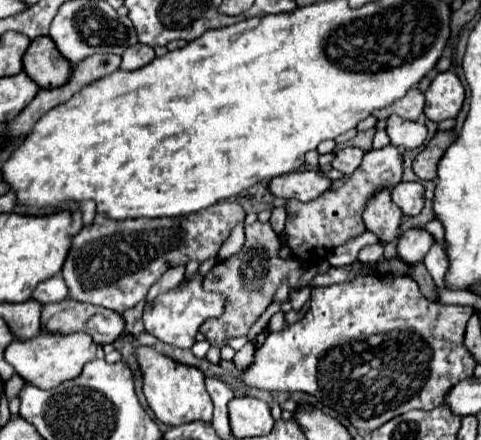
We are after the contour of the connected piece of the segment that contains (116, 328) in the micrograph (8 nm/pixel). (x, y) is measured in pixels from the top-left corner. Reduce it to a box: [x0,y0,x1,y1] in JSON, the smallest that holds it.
[41,299,125,343]

